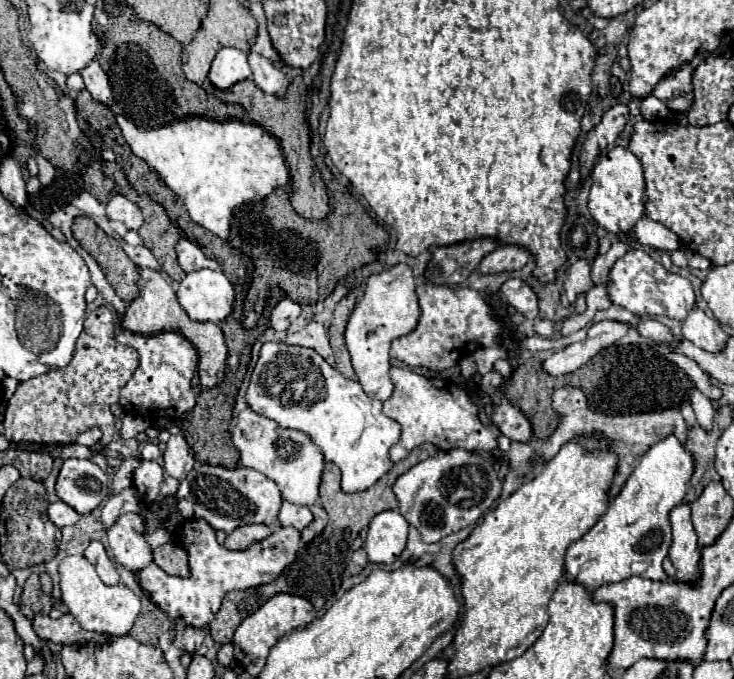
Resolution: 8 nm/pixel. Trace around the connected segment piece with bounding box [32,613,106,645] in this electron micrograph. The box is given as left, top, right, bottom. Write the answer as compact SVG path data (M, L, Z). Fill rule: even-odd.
M70 613L62 615L62 619L58 619L58 621L54 621L46 615L34 615L32 627L42 641L52 641L52 643L62 643L62 645L86 643L86 641L96 641L96 643L106 641L106 635L82 629Z

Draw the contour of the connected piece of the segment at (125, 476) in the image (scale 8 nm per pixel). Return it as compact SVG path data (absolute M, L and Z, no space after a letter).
M126 459L126 461L122 461L118 473L112 477L112 483L110 483L112 493L120 493L122 489L132 487L132 473L138 467L138 463L140 463L138 459Z

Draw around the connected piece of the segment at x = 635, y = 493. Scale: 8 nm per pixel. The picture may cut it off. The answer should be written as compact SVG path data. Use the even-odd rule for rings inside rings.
M668 435L648 449L638 467L632 471L620 493L612 499L606 515L598 519L598 523L576 543L572 543L566 551L566 579L582 583L588 591L594 591L602 585L616 583L628 579L630 575L640 575L650 581L668 581L670 577L662 569L662 561L668 557L668 549L672 545L672 525L668 523L668 515L672 507L678 507L684 497L688 483L694 475L694 453L682 445L676 435Z

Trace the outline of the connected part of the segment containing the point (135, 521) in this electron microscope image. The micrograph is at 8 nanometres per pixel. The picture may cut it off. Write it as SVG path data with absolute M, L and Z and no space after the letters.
M138 513L120 515L120 519L108 527L108 543L116 563L132 573L152 563L152 547L144 539L144 523Z

